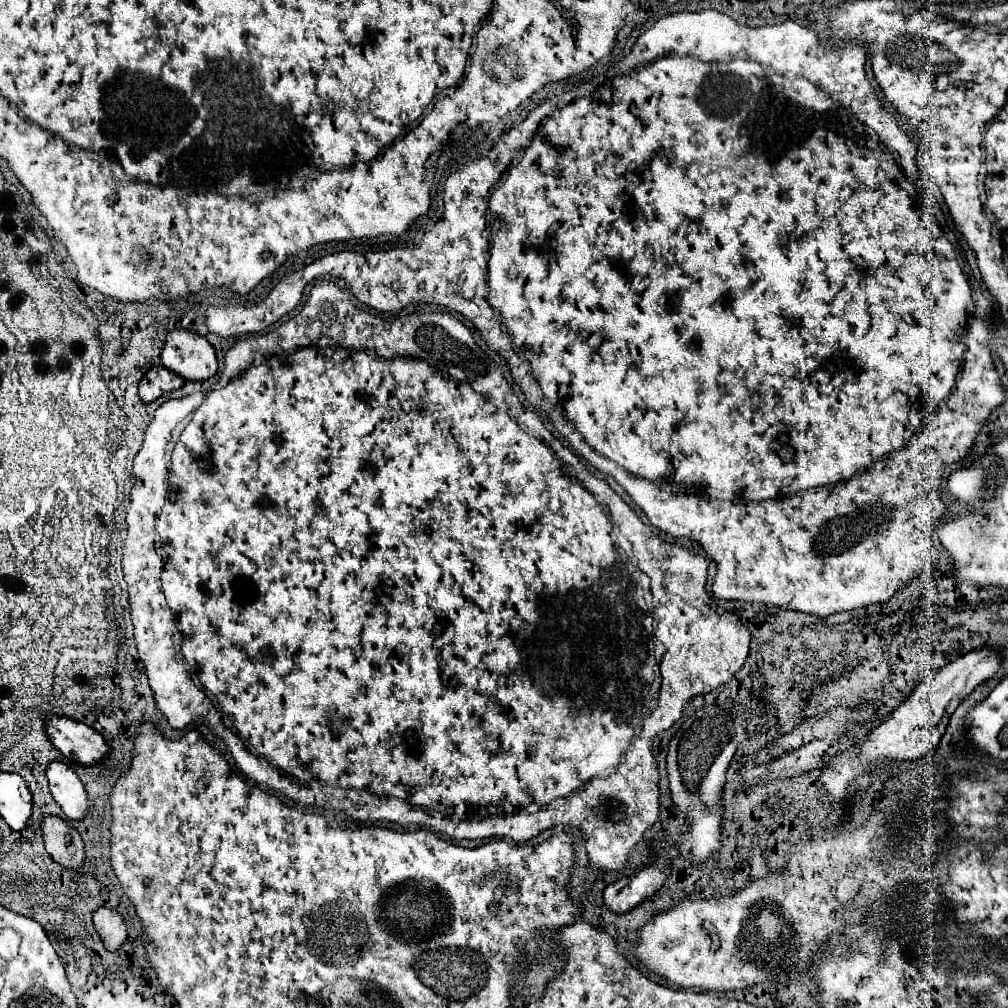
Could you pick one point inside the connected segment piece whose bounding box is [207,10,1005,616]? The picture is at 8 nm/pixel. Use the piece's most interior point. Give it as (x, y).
(726, 287)

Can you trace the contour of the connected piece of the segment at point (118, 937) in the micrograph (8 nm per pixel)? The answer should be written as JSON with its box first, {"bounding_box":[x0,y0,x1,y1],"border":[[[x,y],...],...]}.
{"bounding_box":[93,908,127,952],"border":[[[97,908],[93,912],[93,924],[99,938],[103,940],[105,950],[109,952],[115,952],[127,940],[127,926],[123,918],[111,908]]]}

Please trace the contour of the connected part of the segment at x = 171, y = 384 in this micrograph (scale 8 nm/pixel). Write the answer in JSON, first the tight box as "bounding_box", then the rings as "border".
{"bounding_box":[139,366,185,404],"border":[[[153,366],[139,382],[139,398],[149,404],[167,392],[181,388],[183,384],[185,380],[165,366]]]}

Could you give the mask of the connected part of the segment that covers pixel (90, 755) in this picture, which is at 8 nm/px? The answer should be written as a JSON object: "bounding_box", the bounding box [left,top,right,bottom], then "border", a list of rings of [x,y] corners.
{"bounding_box":[45,716,109,766],"border":[[[65,716],[45,718],[47,736],[53,746],[71,762],[89,766],[107,756],[109,746],[91,726],[75,722]]]}

